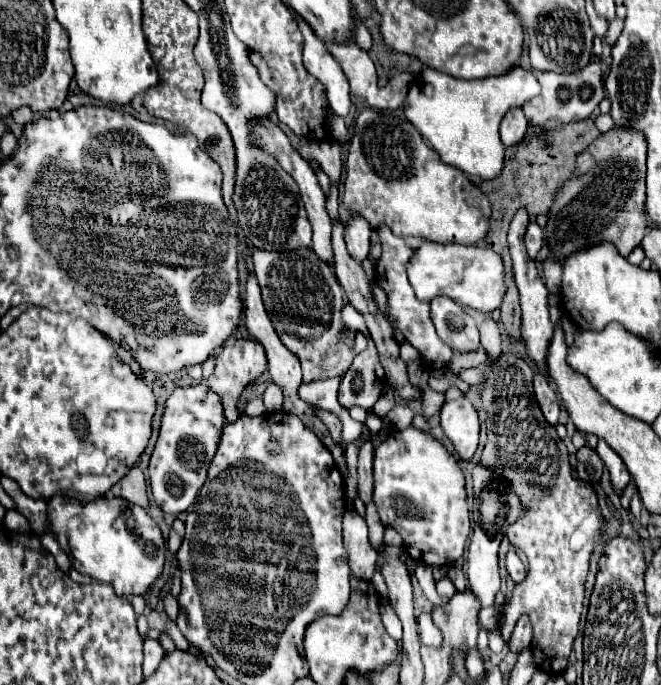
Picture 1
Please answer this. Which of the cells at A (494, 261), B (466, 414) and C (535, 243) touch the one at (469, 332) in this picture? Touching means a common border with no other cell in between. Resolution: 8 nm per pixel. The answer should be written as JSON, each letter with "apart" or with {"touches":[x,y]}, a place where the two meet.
{"A":{"touches":[451,299]},"B":"apart","C":"apart"}

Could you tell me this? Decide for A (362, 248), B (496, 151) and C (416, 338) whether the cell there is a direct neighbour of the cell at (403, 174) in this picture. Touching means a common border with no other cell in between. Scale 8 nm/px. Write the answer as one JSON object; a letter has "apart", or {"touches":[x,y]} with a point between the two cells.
{"A":{"touches":[364,219]},"B":{"touches":[432,146]},"C":{"touches":[390,231]}}

